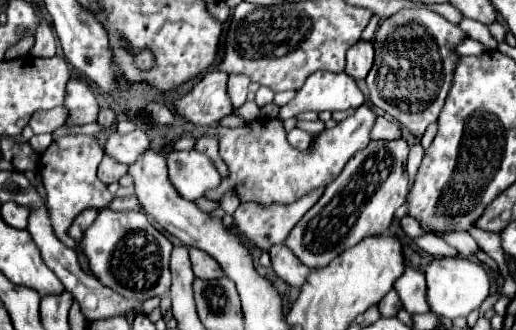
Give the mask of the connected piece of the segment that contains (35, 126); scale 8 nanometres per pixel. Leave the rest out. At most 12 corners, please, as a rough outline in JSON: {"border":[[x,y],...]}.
{"border":[[62,107],[36,111],[30,127],[36,135],[54,133],[64,125]]}

